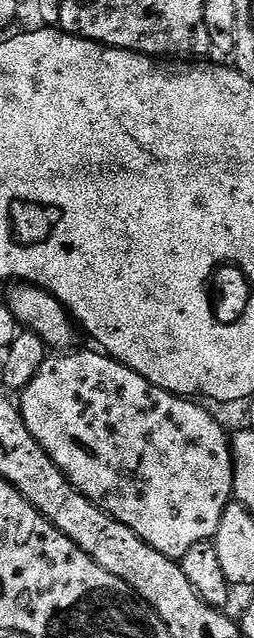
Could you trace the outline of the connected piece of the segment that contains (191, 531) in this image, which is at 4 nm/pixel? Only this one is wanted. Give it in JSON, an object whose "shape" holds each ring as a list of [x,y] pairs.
{"shape":[[[77,349],[72,353],[53,353],[46,358],[43,369],[35,377],[35,381],[31,381],[31,385],[27,385],[24,391],[20,392],[19,406],[23,421],[27,429],[31,429],[31,437],[35,437],[39,445],[43,445],[51,461],[59,465],[59,469],[75,485],[75,489],[82,491],[96,507],[103,508],[111,517],[123,521],[123,525],[135,529],[135,533],[139,533],[139,537],[143,537],[143,541],[147,541],[151,549],[179,561],[185,556],[187,549],[191,549],[191,545],[212,540],[214,533],[219,529],[219,521],[227,505],[233,499],[233,452],[230,436],[227,431],[225,435],[224,429],[200,407],[200,402],[189,397],[173,395],[151,385],[151,381],[147,381],[119,360],[110,359],[100,350],[81,350]]]}

